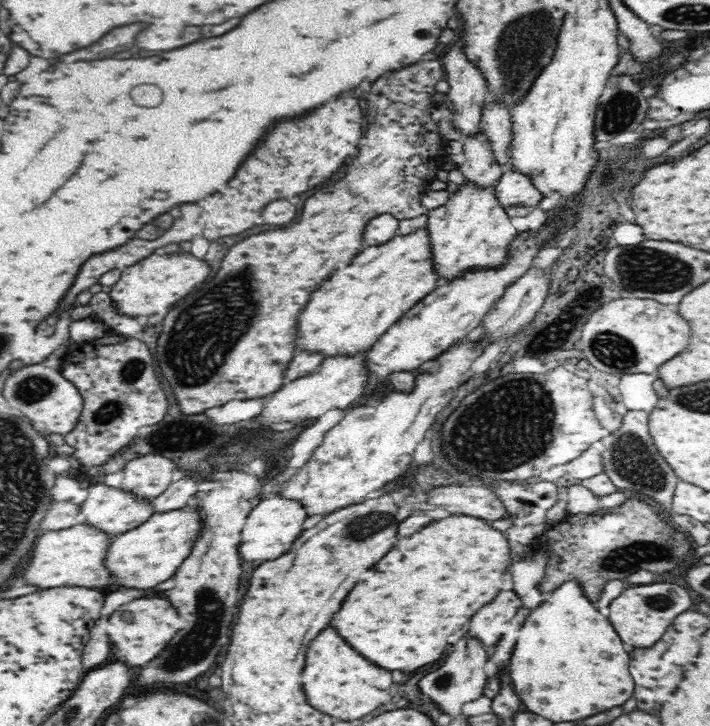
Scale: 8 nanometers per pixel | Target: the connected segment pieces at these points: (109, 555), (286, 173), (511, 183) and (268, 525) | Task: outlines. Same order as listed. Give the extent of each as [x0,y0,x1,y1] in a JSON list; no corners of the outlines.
[[106,502,206,588],[163,98,365,241],[495,167,543,217],[240,496,308,560]]

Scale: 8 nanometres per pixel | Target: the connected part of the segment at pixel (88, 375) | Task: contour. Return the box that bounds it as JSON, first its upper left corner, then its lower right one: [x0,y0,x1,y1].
[62,335,168,466]

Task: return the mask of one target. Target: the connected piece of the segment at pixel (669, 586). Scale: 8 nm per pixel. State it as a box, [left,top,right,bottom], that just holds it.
[610,579,692,646]

